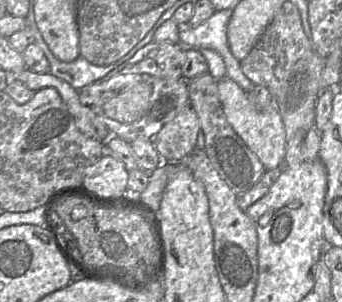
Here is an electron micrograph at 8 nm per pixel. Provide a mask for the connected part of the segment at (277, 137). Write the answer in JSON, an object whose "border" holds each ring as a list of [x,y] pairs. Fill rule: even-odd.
{"border":[[[227,76],[218,81],[218,91],[227,121],[236,134],[257,155],[264,168],[272,170],[284,164],[287,152],[286,132],[274,97],[272,108],[258,111],[249,102],[248,93]]]}

